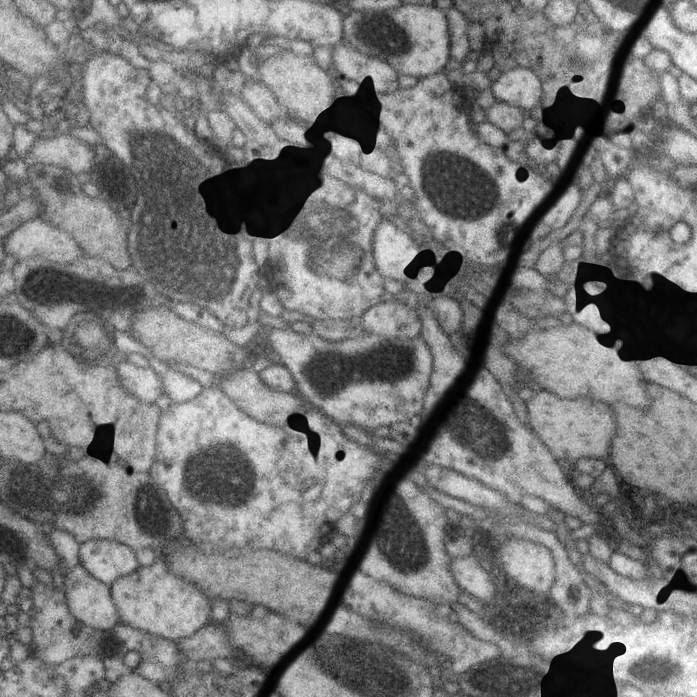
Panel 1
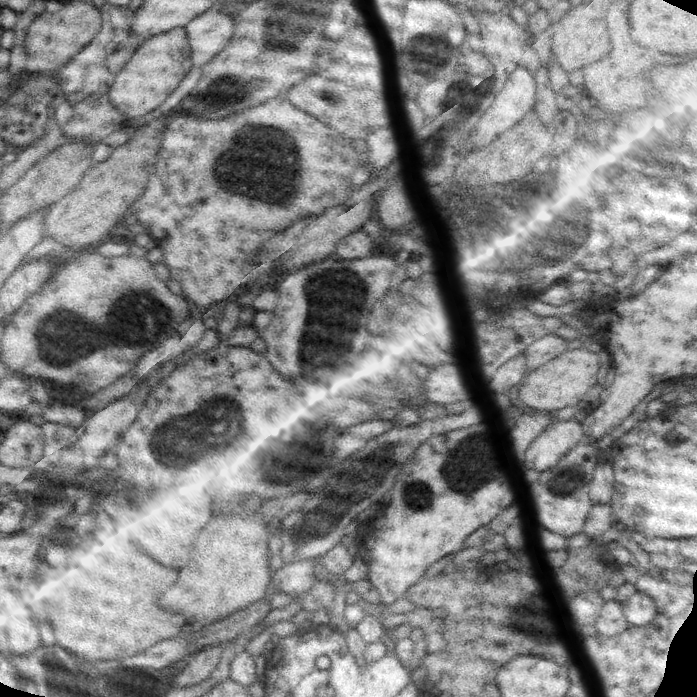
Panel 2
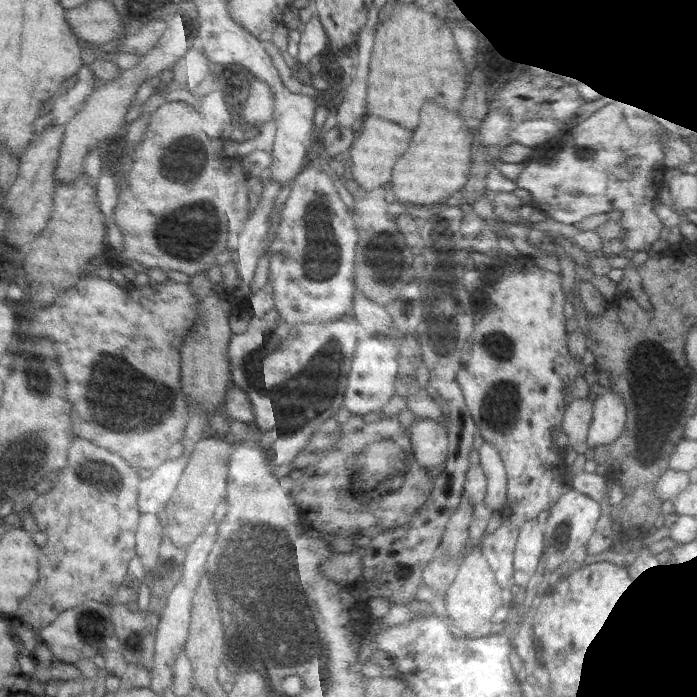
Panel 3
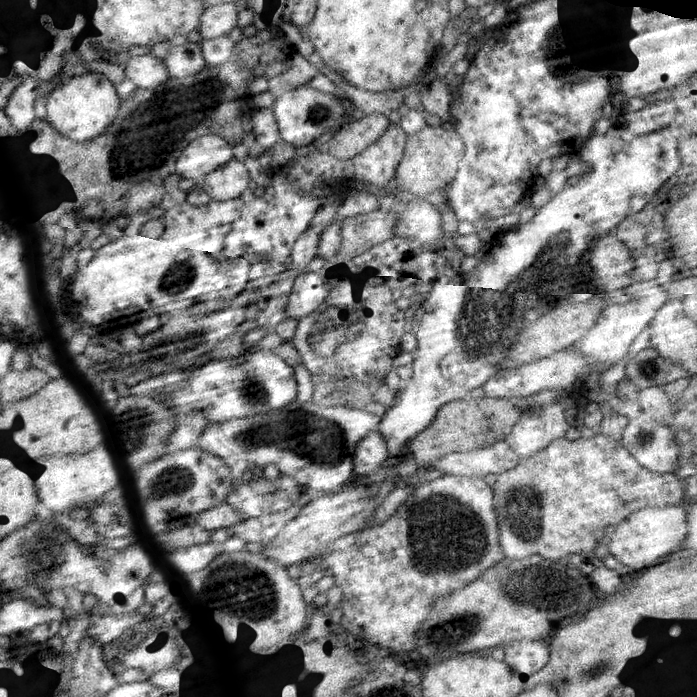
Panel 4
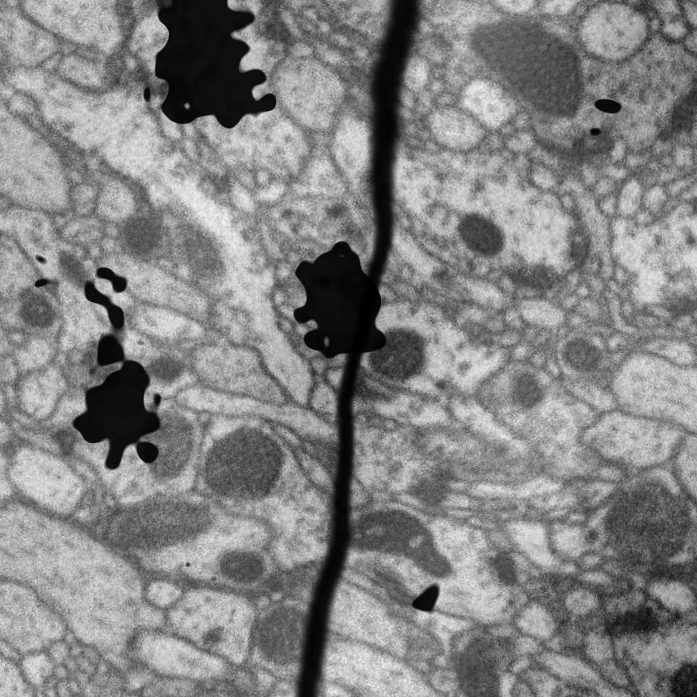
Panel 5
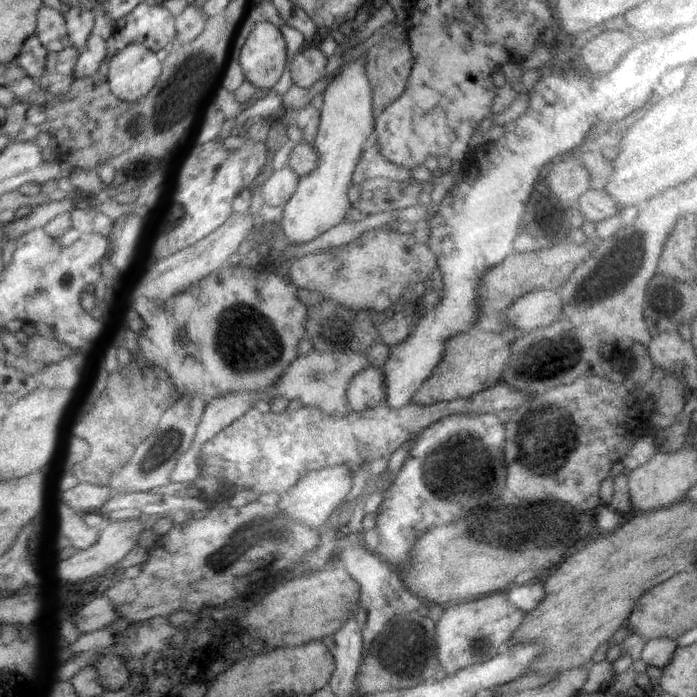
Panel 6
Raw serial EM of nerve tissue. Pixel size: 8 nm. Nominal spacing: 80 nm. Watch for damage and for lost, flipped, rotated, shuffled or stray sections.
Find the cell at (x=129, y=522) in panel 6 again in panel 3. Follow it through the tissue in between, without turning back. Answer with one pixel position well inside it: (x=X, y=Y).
(x=249, y=246)

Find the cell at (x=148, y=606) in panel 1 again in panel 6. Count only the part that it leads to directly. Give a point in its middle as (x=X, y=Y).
(x=471, y=632)

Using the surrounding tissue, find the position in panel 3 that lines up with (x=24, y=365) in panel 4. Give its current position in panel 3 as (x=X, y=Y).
(x=508, y=150)

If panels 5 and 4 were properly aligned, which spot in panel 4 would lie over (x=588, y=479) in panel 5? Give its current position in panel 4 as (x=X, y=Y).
(x=108, y=513)

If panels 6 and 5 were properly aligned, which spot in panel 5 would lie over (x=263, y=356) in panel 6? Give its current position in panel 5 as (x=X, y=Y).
(x=387, y=372)

